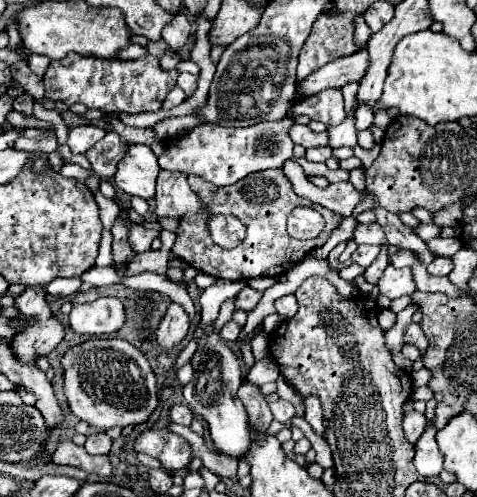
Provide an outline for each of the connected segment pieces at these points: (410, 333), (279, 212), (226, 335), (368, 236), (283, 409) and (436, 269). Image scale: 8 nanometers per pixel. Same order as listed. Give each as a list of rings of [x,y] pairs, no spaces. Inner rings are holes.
[[[410,323],[410,325],[406,327],[404,341],[408,341],[408,343],[414,343],[414,345],[420,349],[420,353],[426,349],[426,339],[422,337],[422,329],[420,329],[416,323]]]
[[[282,169],[258,171],[258,173],[248,175],[246,179],[238,181],[232,187],[214,187],[208,181],[202,181],[200,177],[192,177],[192,175],[188,175],[188,181],[190,181],[192,189],[196,191],[196,195],[212,209],[212,213],[218,205],[222,205],[224,207],[222,215],[234,215],[236,219],[240,219],[246,225],[245,240],[238,247],[226,250],[218,247],[212,241],[212,237],[206,229],[206,225],[208,225],[206,215],[192,215],[192,217],[184,217],[184,221],[180,221],[180,229],[178,229],[180,233],[176,233],[178,237],[176,237],[172,251],[180,259],[184,259],[188,265],[192,265],[198,271],[204,271],[216,279],[248,281],[252,277],[284,275],[294,263],[304,259],[304,255],[308,251],[312,251],[314,247],[320,247],[328,239],[332,229],[336,229],[338,223],[342,221],[342,215],[326,211],[324,207],[316,207],[316,211],[322,213],[322,217],[326,219],[324,233],[320,233],[316,239],[310,239],[310,241],[300,241],[300,239],[290,237],[286,233],[286,217],[290,215],[290,211],[294,207],[312,205],[312,203],[294,193],[294,187],[290,187],[290,181],[286,179],[286,175],[282,175]]]
[[[228,321],[224,327],[222,327],[222,331],[220,331],[220,335],[222,335],[222,339],[224,341],[236,341],[238,339],[238,333],[240,333],[240,325],[236,323],[236,321]]]
[[[358,223],[358,227],[354,229],[354,241],[356,241],[356,243],[384,245],[384,243],[386,243],[386,237],[384,237],[382,227],[378,227],[378,223],[368,223],[368,225]]]
[[[278,399],[274,403],[270,403],[270,409],[274,413],[274,419],[280,421],[280,423],[288,423],[292,417],[294,417],[294,407],[292,403],[284,401],[284,399]]]
[[[436,257],[430,265],[428,265],[430,275],[448,275],[452,271],[452,259],[450,257]]]

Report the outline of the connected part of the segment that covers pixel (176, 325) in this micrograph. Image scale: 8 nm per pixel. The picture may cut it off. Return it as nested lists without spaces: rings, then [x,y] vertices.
[[[172,301],[162,323],[156,329],[156,339],[158,339],[160,347],[170,351],[174,345],[178,345],[184,339],[188,327],[190,327],[188,313],[184,311],[184,307],[180,303]]]

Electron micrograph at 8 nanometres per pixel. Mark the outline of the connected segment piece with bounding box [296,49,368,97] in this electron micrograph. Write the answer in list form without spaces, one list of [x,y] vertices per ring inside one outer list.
[[[366,49],[350,55],[334,59],[332,63],[326,63],[326,67],[320,67],[314,71],[314,75],[308,75],[306,79],[296,83],[296,93],[302,97],[316,95],[322,89],[328,87],[342,87],[350,81],[360,81],[368,67],[368,55]]]

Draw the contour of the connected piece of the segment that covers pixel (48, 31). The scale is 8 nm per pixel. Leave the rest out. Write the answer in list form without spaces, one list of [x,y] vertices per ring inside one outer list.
[[[50,1],[28,7],[14,17],[20,23],[20,35],[30,53],[46,55],[48,59],[62,59],[68,53],[118,59],[118,51],[130,45],[130,31],[126,31],[122,13],[116,9],[92,9],[84,1]]]

